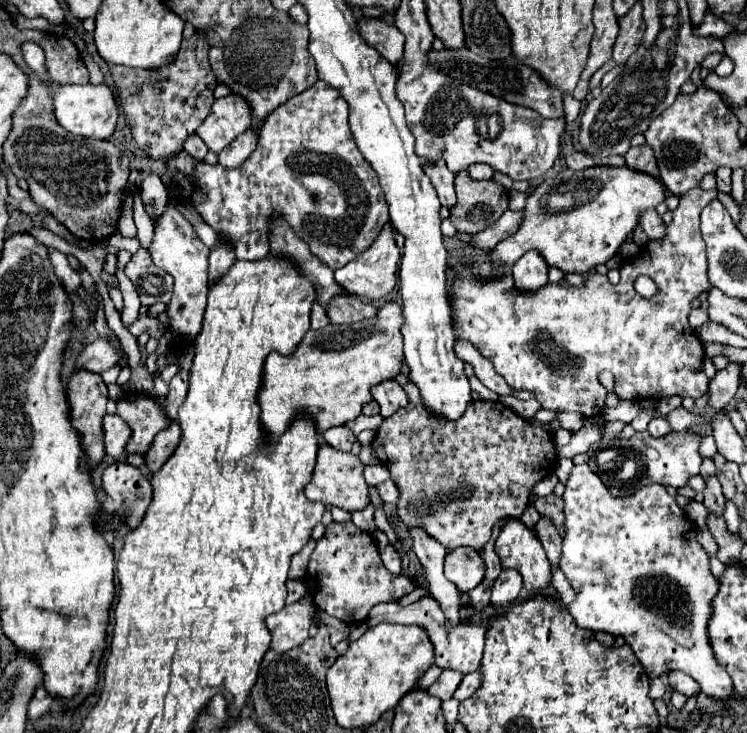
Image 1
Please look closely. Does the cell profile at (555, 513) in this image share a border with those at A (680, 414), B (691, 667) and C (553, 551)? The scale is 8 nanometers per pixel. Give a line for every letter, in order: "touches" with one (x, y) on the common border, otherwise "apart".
A: apart
B: touches (564, 516)
C: touches (552, 524)

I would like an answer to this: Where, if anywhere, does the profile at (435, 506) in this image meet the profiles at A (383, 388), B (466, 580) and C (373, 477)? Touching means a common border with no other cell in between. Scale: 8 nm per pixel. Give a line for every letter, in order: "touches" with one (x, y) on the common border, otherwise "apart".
A: touches (399, 408)
B: touches (464, 546)
C: touches (387, 470)

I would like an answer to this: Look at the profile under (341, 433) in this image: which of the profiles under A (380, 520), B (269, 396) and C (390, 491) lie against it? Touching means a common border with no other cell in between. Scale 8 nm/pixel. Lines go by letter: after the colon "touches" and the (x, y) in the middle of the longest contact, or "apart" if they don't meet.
A: apart
B: touches (333, 426)
C: apart

